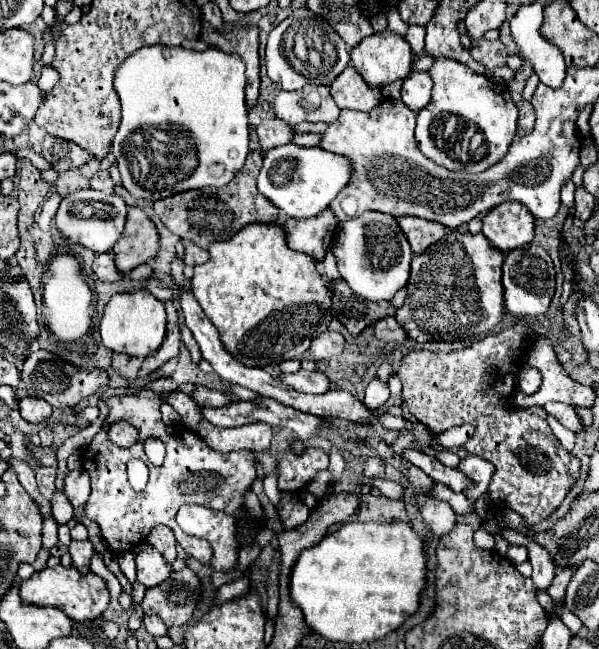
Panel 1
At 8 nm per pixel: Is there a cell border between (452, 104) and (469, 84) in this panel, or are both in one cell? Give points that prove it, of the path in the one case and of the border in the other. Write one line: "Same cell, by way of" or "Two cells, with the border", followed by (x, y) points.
Same cell, by way of (460, 94)

